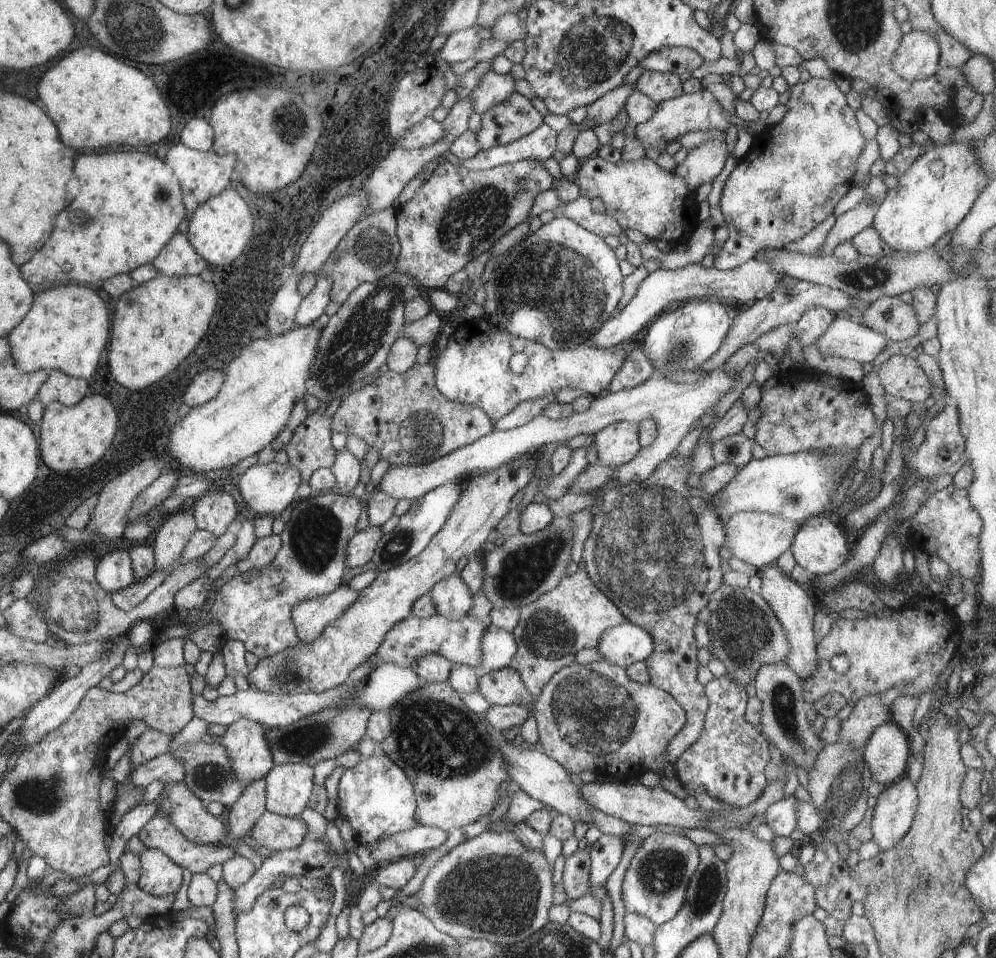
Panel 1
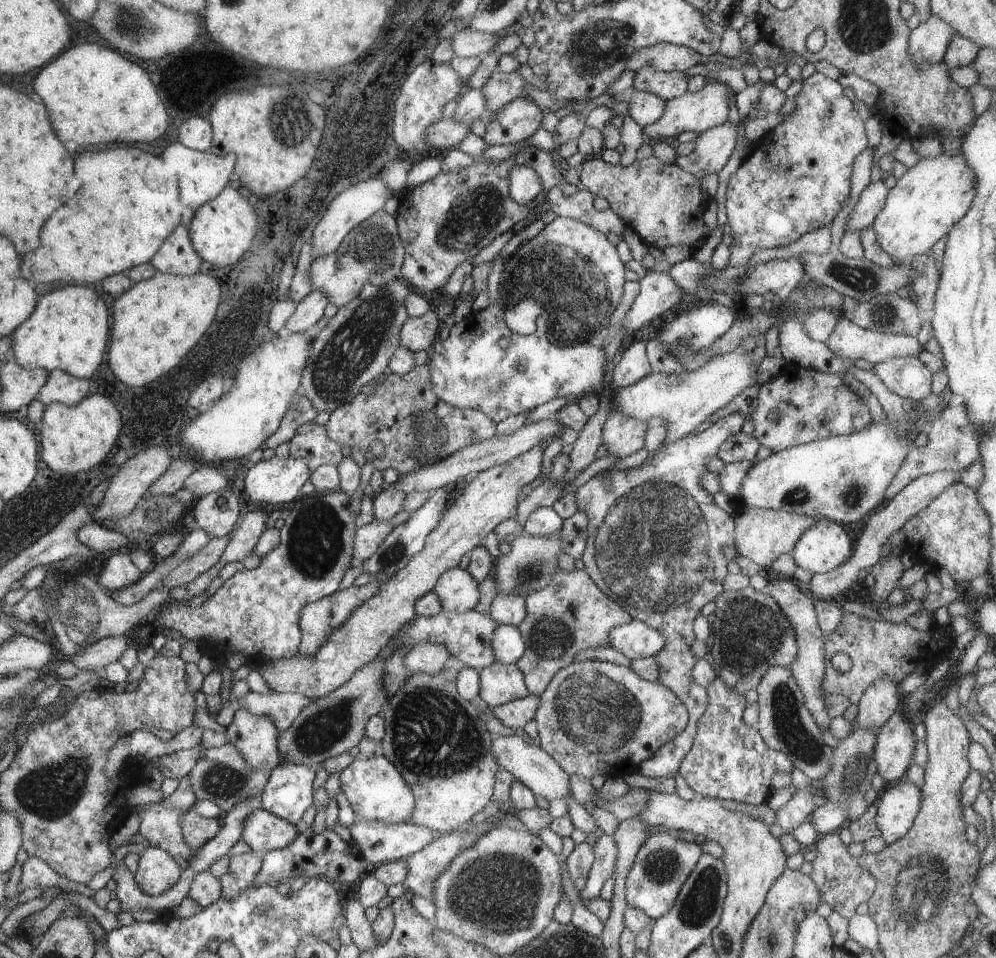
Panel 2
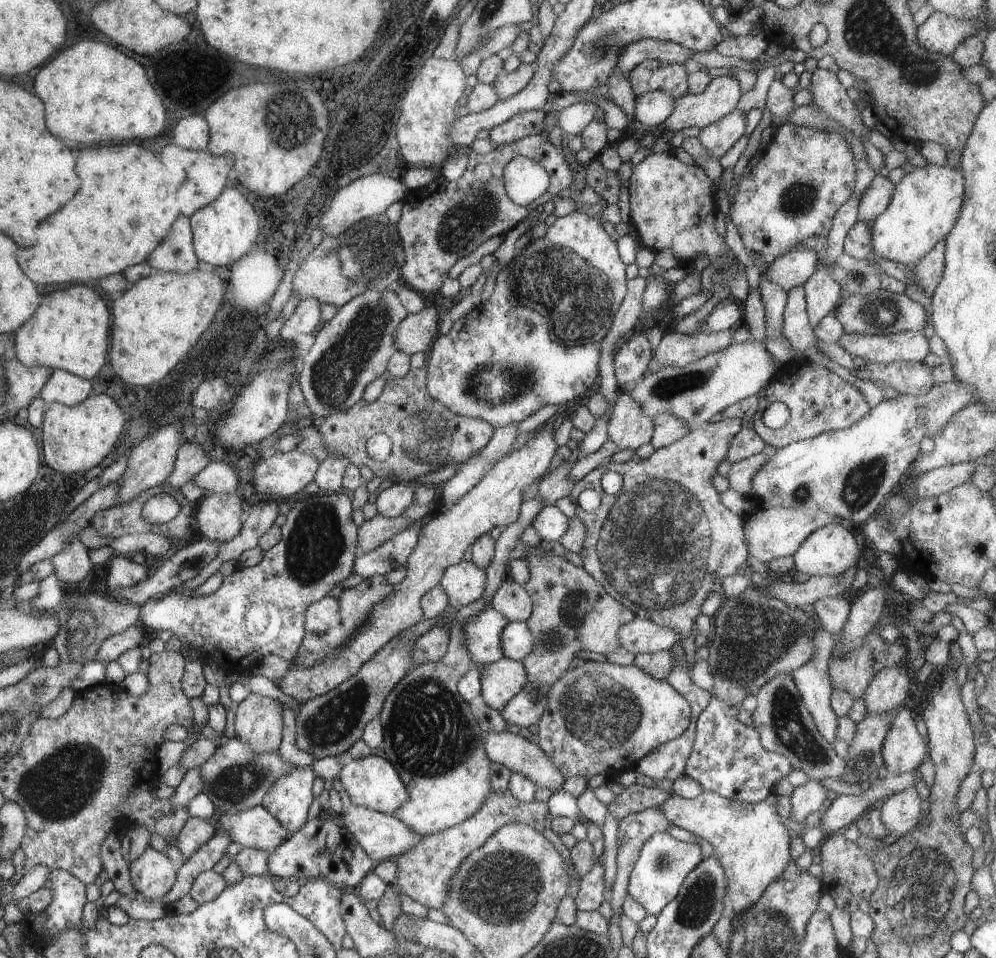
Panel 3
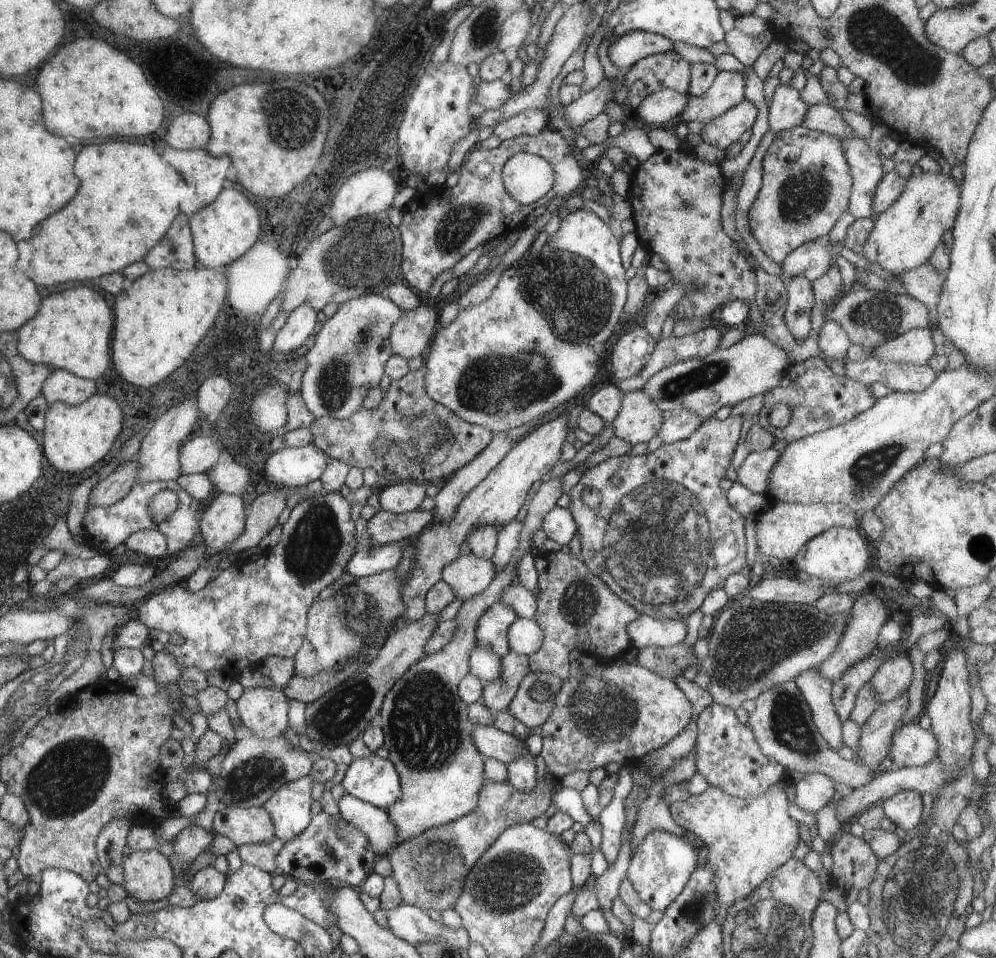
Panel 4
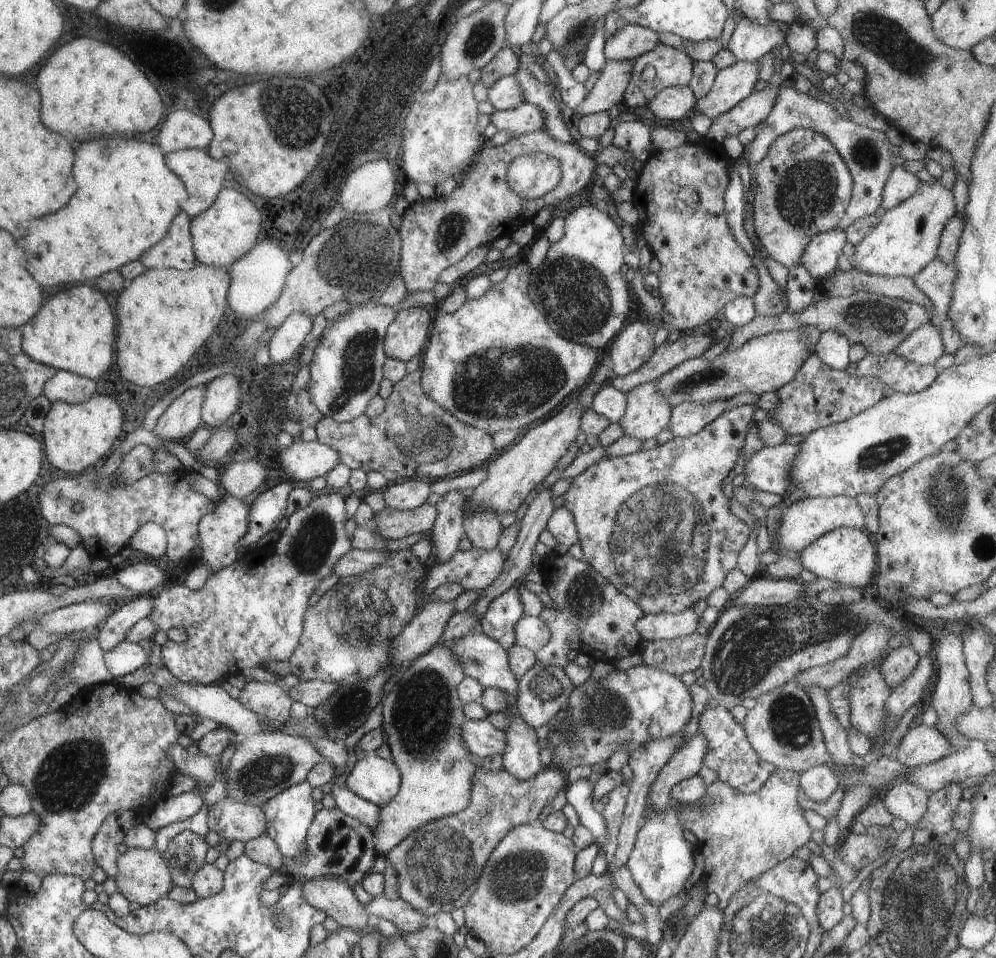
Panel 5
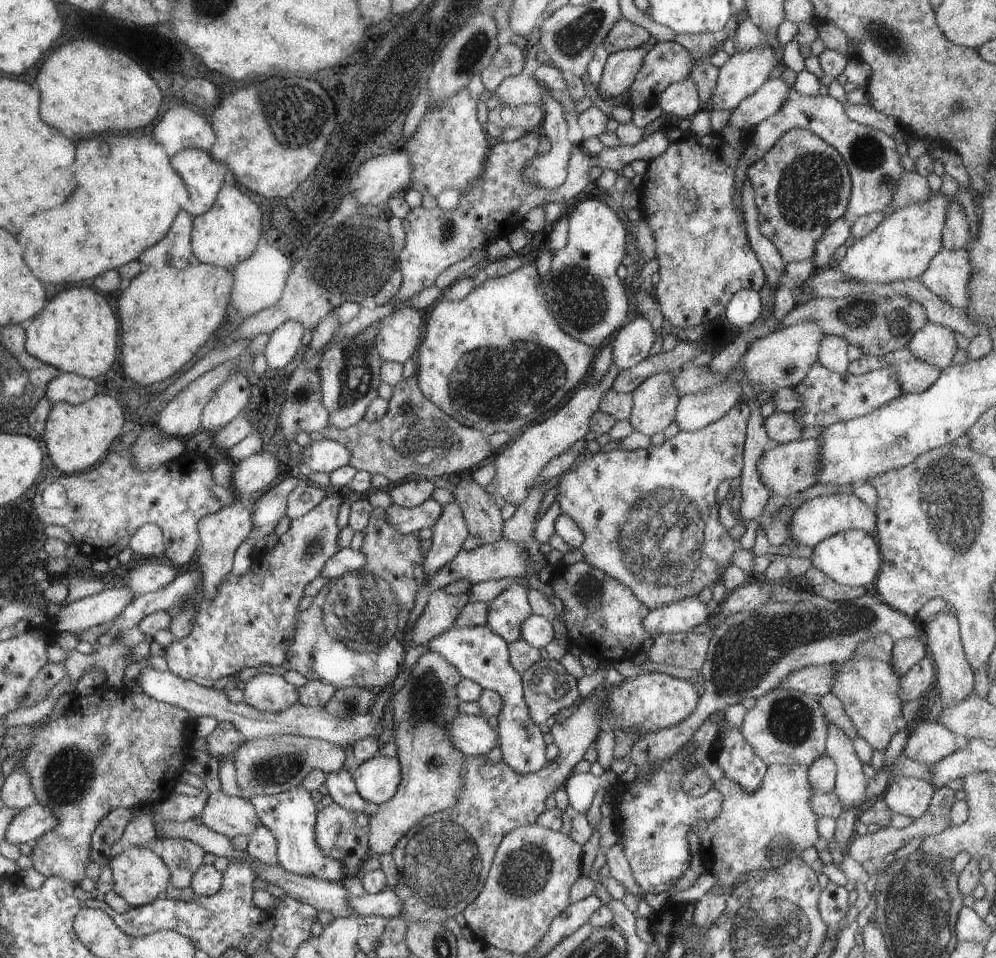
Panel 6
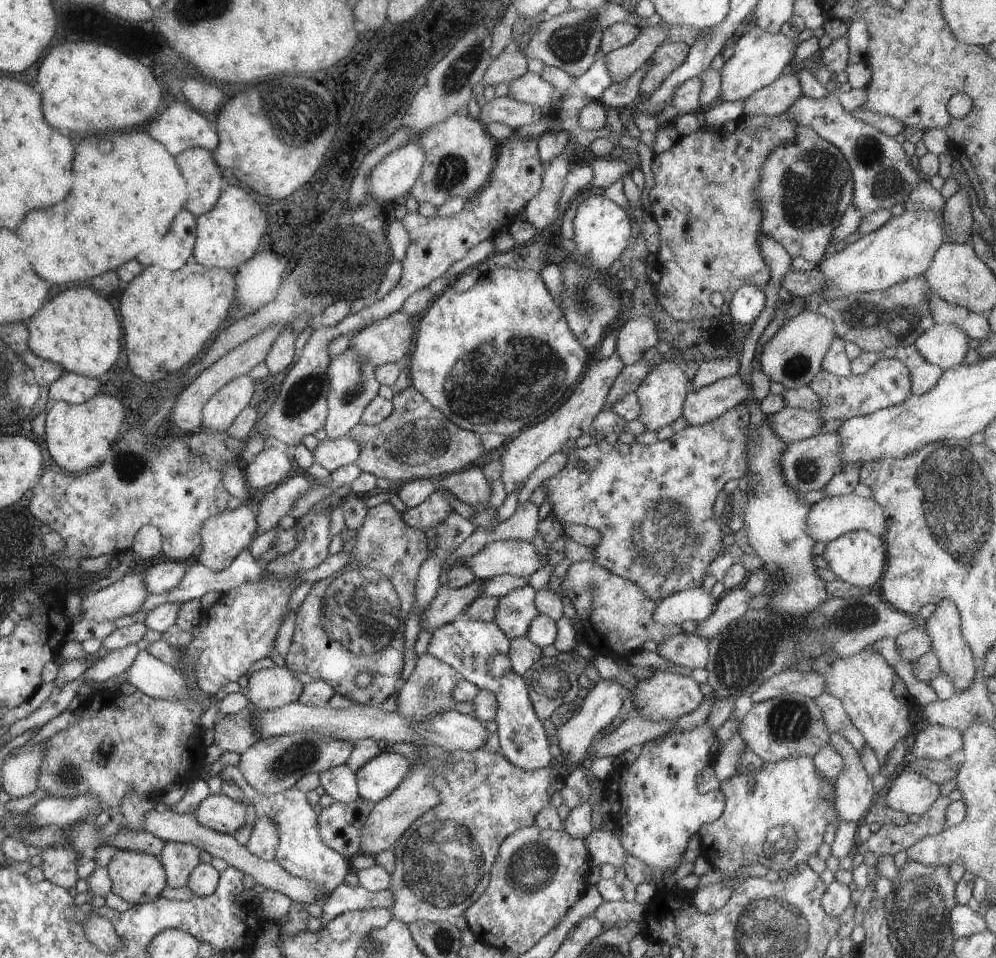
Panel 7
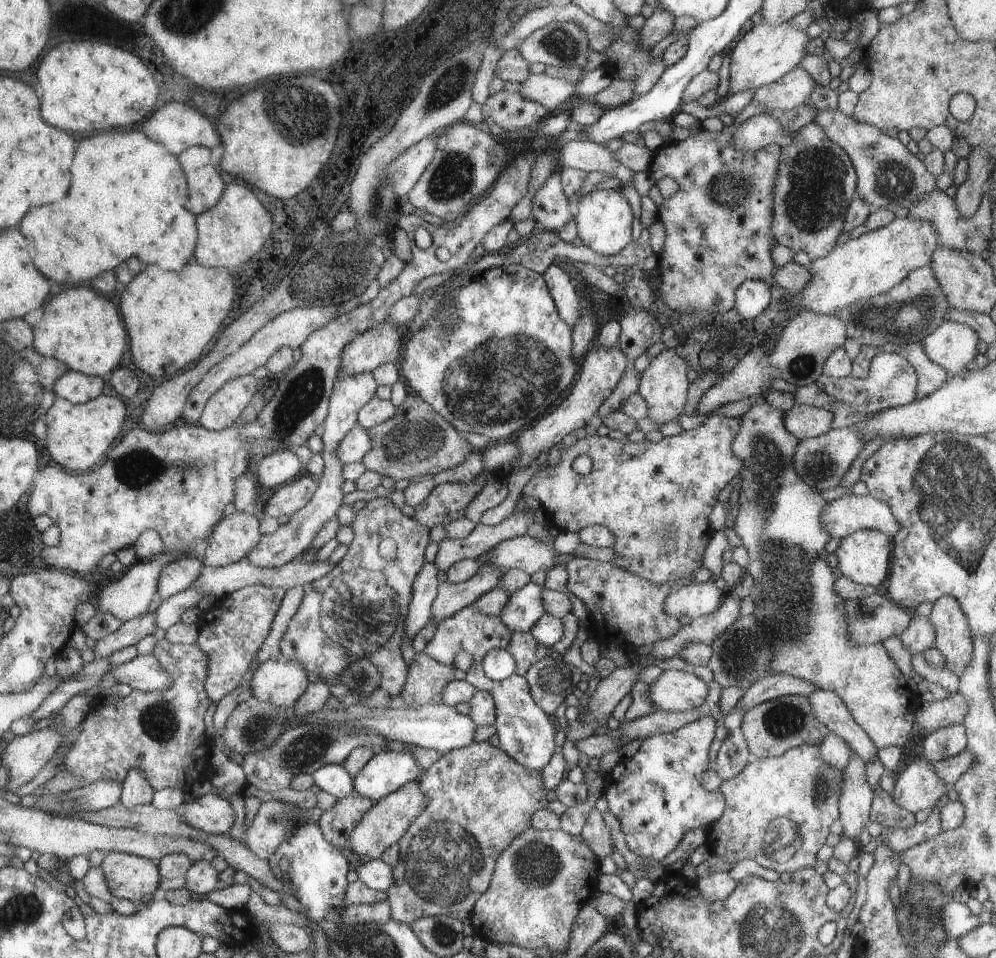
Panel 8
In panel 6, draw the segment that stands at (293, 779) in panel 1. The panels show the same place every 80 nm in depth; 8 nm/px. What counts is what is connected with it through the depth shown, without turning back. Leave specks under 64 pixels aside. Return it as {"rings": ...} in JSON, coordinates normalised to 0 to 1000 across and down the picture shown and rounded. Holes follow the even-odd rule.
{"rings":[[[299,820],[276,830],[259,830],[251,837],[259,847],[260,860],[265,861],[277,876],[278,892],[282,905],[290,911],[316,914],[330,920],[341,920],[347,915],[343,901],[329,896],[316,874],[319,846],[316,835],[313,835],[312,826],[305,820]]]}

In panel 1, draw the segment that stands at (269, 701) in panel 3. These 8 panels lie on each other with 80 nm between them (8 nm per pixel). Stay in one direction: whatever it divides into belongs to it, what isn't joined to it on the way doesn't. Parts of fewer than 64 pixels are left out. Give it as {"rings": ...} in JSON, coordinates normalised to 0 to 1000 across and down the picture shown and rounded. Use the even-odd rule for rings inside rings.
{"rings":[[[239,751],[224,766],[222,777],[227,780],[236,811],[243,818],[266,812],[277,799],[266,760],[258,754]]]}

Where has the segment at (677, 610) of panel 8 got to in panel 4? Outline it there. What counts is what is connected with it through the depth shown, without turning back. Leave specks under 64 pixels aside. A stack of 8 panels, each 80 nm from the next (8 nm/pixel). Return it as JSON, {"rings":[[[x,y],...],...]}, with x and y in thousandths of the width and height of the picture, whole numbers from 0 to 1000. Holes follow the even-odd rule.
{"rings":[[[643,642],[630,653],[634,675],[676,675],[689,666],[689,645],[680,648],[658,646]]]}

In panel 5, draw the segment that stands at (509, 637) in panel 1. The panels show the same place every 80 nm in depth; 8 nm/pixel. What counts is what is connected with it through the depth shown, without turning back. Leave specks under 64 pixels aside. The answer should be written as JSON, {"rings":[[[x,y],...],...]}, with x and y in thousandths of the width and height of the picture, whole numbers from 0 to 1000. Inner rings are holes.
{"rings":[[[526,642],[515,653],[517,672],[521,675],[538,681],[550,672],[552,659],[542,644]]]}

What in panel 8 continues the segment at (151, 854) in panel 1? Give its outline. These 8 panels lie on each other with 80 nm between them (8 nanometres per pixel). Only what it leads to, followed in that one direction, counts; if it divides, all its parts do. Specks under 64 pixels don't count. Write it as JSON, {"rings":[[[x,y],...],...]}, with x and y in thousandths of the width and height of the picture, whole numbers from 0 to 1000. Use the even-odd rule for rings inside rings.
{"rings":[[[110,888],[101,902],[112,935],[148,945],[160,927],[163,913],[153,897]]]}

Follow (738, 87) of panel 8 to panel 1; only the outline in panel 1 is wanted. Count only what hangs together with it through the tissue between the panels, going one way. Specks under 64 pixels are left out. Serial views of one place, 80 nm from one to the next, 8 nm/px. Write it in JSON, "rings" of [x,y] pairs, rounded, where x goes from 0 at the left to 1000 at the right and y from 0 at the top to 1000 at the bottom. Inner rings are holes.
{"rings":[[[703,93],[695,98],[686,97],[682,101],[668,104],[659,112],[657,119],[648,127],[638,132],[639,144],[645,149],[648,157],[659,153],[667,157],[668,150],[681,146],[685,141],[697,137],[714,136],[728,138],[734,132],[725,121],[723,109],[709,93]]]}

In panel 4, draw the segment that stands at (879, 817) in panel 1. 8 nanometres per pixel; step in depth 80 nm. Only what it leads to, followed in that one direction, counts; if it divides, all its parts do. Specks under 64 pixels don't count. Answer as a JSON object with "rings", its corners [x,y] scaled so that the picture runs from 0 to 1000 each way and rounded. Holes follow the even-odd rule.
{"rings":[[[904,826],[886,837],[887,852],[909,867],[922,862],[929,849],[925,829],[920,826]]]}

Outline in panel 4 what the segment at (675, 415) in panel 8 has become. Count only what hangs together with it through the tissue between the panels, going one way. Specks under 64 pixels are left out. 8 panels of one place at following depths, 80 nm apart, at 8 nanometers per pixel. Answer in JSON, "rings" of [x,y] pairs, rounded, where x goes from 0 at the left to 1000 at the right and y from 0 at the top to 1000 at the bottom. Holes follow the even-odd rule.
{"rings":[[[647,405],[626,410],[623,419],[623,427],[612,442],[617,455],[639,466],[662,453],[666,430],[649,411]]]}

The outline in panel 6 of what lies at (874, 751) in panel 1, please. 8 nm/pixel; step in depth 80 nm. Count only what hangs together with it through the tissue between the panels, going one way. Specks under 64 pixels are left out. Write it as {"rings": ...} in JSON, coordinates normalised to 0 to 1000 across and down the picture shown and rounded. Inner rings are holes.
{"rings":[[[928,754],[913,767],[906,788],[927,799],[937,799],[962,783],[959,768],[942,754]]]}

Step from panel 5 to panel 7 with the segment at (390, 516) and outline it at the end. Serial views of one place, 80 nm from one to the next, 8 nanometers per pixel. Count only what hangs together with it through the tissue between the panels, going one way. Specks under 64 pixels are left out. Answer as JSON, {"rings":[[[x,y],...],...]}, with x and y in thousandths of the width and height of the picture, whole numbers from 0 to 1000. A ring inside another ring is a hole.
{"rings":[[[440,510],[430,518],[425,525],[402,535],[405,544],[411,550],[423,554],[440,549],[450,537],[456,533],[445,514],[446,511]]]}

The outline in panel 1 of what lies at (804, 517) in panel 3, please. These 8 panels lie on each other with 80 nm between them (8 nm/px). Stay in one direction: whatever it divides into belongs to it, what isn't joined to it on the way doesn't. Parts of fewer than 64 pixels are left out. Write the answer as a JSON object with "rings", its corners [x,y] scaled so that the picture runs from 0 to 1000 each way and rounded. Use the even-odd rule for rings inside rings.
{"rings":[[[745,533],[736,537],[731,545],[728,545],[727,571],[735,576],[735,581],[757,591],[761,595],[766,591],[777,589],[778,585],[785,580],[791,573],[802,552],[803,546],[787,543],[769,535]]]}

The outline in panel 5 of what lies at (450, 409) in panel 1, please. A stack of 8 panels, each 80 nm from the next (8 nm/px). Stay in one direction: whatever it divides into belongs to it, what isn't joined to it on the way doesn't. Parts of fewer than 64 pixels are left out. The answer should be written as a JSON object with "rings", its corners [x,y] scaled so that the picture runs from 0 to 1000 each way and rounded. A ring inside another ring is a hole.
{"rings":[[[421,384],[395,401],[394,410],[387,416],[387,427],[377,435],[366,430],[354,439],[340,442],[333,435],[327,434],[315,444],[318,451],[317,460],[333,467],[340,473],[340,482],[349,486],[354,492],[361,490],[365,493],[377,491],[383,493],[390,503],[398,503],[400,499],[426,500],[431,502],[443,501],[458,497],[482,487],[498,471],[494,462],[494,454],[480,446],[465,442],[458,433],[442,424],[425,406],[425,388]]]}

